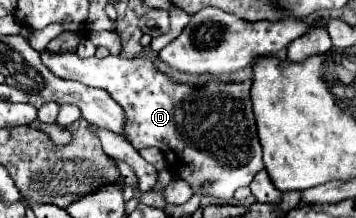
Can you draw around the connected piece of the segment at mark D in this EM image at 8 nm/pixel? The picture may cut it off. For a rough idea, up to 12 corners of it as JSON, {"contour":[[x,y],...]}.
{"contour":[[41,50],[107,90],[137,150],[231,200],[265,168],[251,80],[189,86],[145,58]]}

